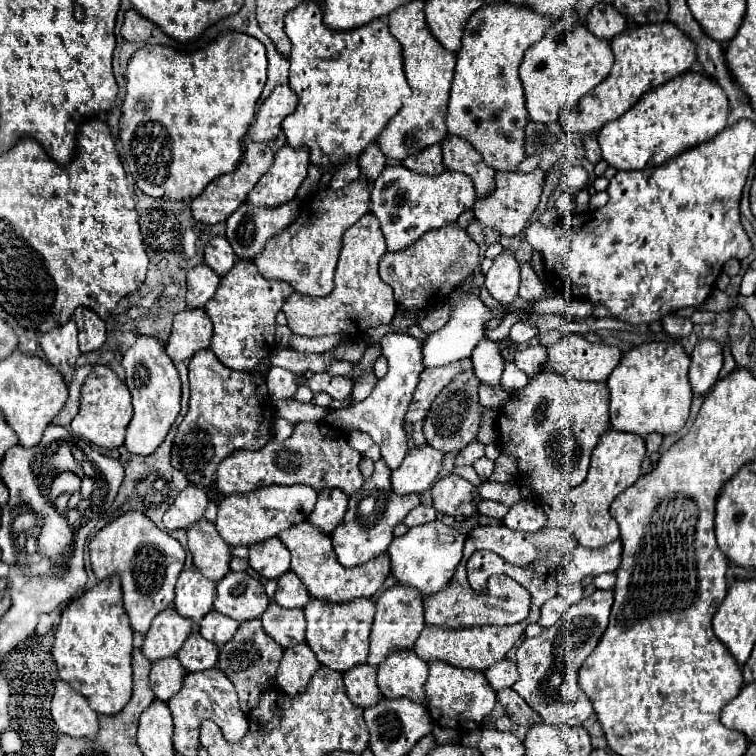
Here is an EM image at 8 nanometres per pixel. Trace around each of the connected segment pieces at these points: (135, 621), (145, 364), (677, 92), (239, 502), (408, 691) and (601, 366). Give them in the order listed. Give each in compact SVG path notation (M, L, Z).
M127 511L109 525L105 525L89 541L91 567L95 577L107 579L111 575L121 575L125 611L131 619L133 631L147 633L153 617L173 603L177 575L185 567L185 549L169 533L161 531L145 513Z
M139 335L137 341L127 349L123 357L125 367L125 385L133 397L133 419L127 427L125 447L137 455L149 455L161 445L169 427L175 423L179 415L179 401L181 401L181 383L179 373L167 355L161 341L153 335Z
M687 71L673 81L645 93L625 115L603 125L599 131L599 147L603 159L615 169L647 169L663 165L665 159L709 141L727 125L729 101L725 91L699 71Z
M267 485L245 495L227 495L219 503L217 511L217 531L231 545L255 545L269 537L275 537L279 531L301 523L309 517L317 501L317 491L309 485Z
M413 649L393 651L377 667L377 685L389 699L407 697L423 703L423 683L427 679L427 663Z
M563 335L563 339L547 349L549 365L567 379L607 381L621 359L615 345L589 343L581 335Z

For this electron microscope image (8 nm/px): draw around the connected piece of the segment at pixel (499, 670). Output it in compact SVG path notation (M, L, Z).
M501 659L495 665L491 665L489 669L485 669L485 677L491 683L491 687L495 691L503 689L503 687L513 687L513 683L517 681L519 673L517 673L517 665L509 659Z

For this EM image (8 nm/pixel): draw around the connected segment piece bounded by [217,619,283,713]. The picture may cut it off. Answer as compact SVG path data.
M249 619L243 621L237 629L237 633L233 635L231 641L227 641L223 645L223 649L219 651L219 661L217 667L229 677L229 681L235 685L235 691L239 695L239 705L245 713L249 713L253 707L257 707L259 701L259 693L261 687L273 685L275 683L275 673L279 667L283 655L283 647L279 643L275 643L261 627L259 619Z

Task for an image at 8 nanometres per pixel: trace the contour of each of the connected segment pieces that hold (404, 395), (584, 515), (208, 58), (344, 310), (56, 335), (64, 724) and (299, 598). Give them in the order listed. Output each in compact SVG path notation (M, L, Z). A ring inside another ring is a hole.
M387 333L381 341L379 341L383 355L389 361L389 373L387 377L379 379L373 393L361 401L361 403L353 403L351 407L345 409L335 409L329 411L325 417L325 423L341 429L341 431L363 431L369 433L371 439L381 445L381 455L383 461L389 465L389 469L397 469L407 453L407 435L403 429L403 417L409 409L409 403L413 399L413 393L417 389L419 377L425 369L423 365L423 341L411 337L411 335L397 335L397 333Z
M607 429L599 439L597 447L591 455L591 465L585 481L573 487L569 493L545 493L541 495L541 507L547 515L547 523L559 523L559 527L567 529L575 535L579 545L595 549L609 545L611 541L619 539L617 521L609 515L609 505L613 499L629 485L637 481L641 475L641 461L645 457L645 441L633 433Z
M223 31L207 47L193 53L183 53L167 45L145 45L137 49L127 65L127 93L119 119L125 165L137 187L149 197L193 199L215 177L233 171L241 159L241 143L253 123L255 105L267 79L265 69L267 57L263 43L239 31Z
M373 213L363 215L343 235L339 265L335 269L333 293L329 293L323 299L293 293L289 301L285 301L283 311L287 315L289 329L295 335L303 335L303 337L333 335L339 331L345 331L353 337L361 337L365 329L389 323L397 311L397 303L393 299L393 289L385 281L381 281L377 273L379 259L385 251L387 251L387 243L377 217Z
M67 321L65 325L57 325L47 333L41 333L39 345L49 361L63 377L69 381L75 371L75 361L81 355L77 347L77 325L75 321Z
M55 681L51 715L59 733L71 737L95 737L97 733L97 713L93 713L87 699L67 681Z
M287 571L281 579L277 579L279 587L275 593L275 603L283 607L305 607L311 599L307 587L301 583L297 573Z

